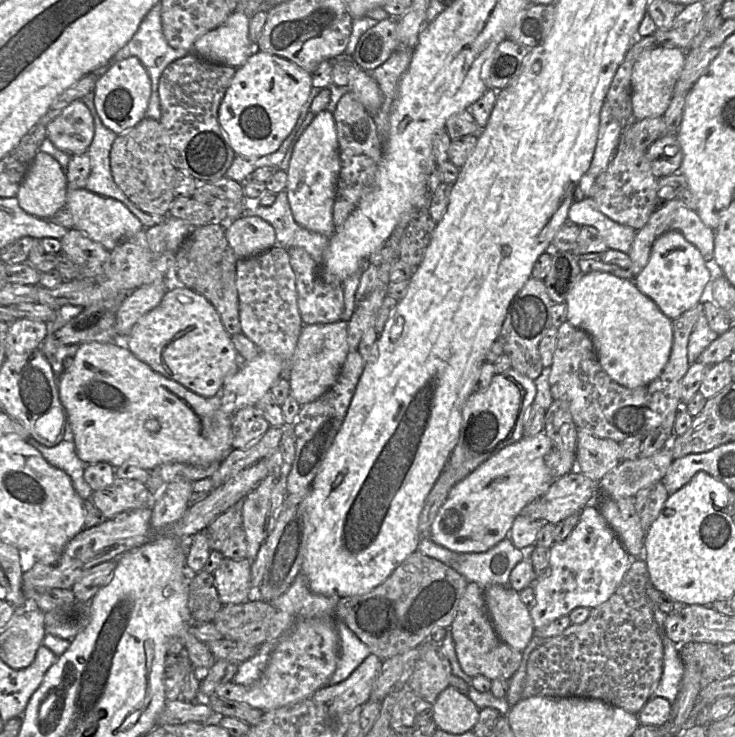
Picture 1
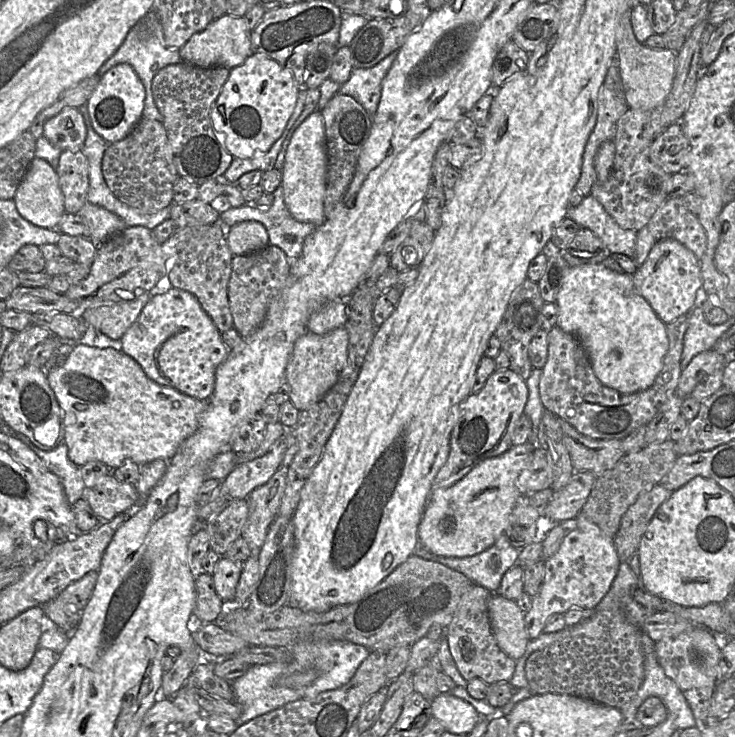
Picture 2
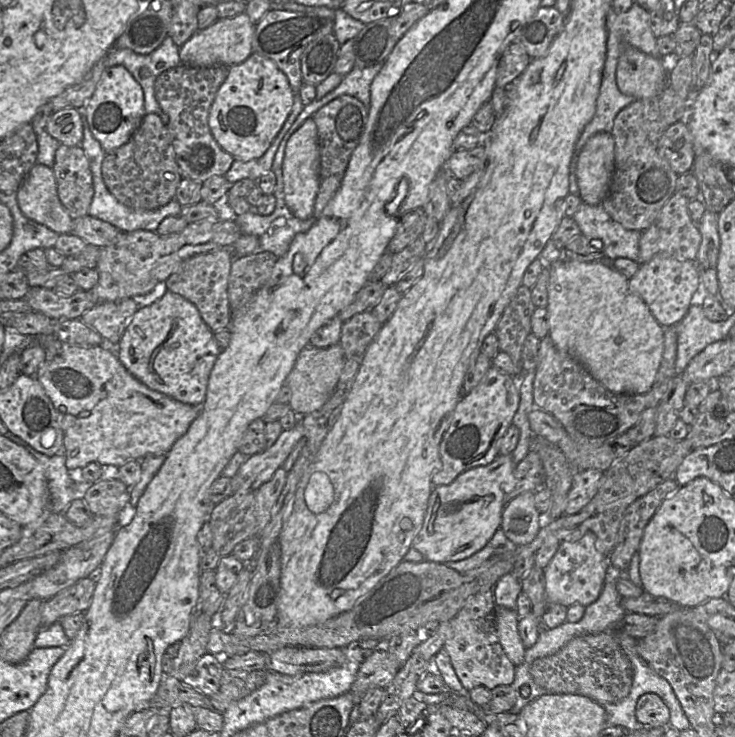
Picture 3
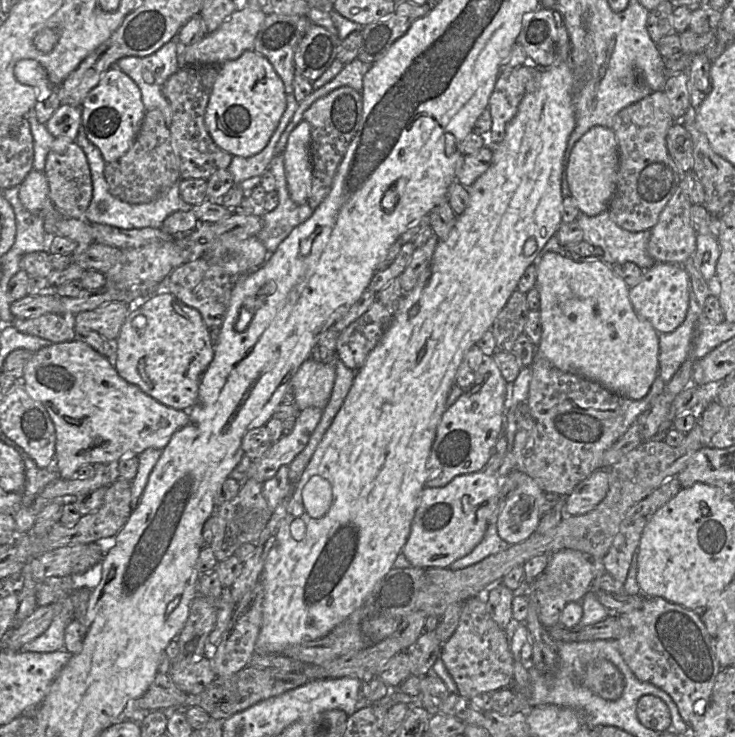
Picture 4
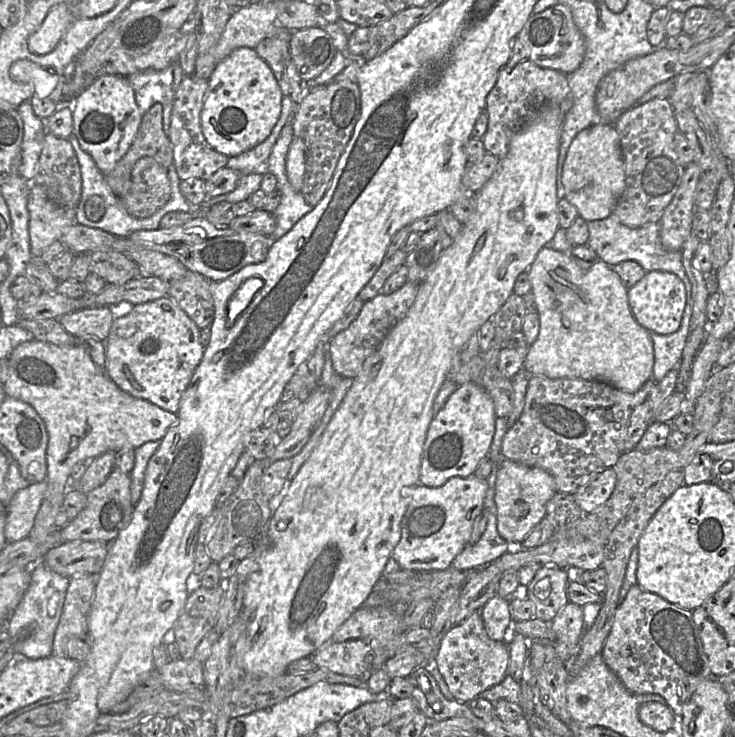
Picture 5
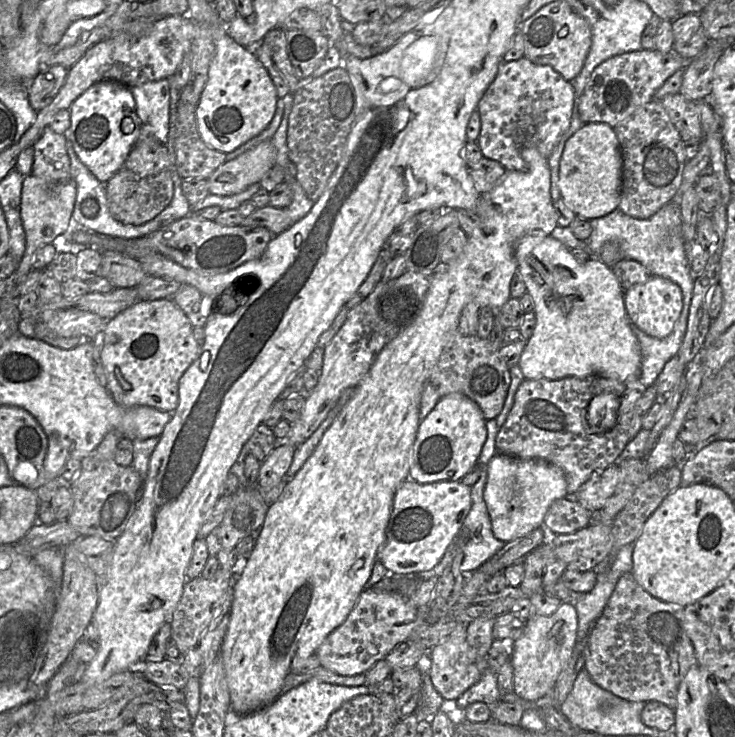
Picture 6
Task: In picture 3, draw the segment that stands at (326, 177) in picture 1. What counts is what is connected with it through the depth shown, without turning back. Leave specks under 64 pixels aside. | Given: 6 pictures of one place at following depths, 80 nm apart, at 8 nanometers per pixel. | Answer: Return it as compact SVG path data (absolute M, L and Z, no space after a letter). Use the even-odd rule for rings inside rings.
M312 117L292 134L285 149L282 165L285 202L299 219L309 219L314 215L314 206L320 184L320 152L318 130Z

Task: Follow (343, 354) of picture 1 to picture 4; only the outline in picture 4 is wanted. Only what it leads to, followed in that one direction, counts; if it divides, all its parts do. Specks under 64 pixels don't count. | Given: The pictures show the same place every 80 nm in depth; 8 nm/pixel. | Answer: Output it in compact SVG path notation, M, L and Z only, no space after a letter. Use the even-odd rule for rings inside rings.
M308 358L290 380L294 392L294 404L300 411L308 407L325 408L329 402L335 378L335 363L322 363Z

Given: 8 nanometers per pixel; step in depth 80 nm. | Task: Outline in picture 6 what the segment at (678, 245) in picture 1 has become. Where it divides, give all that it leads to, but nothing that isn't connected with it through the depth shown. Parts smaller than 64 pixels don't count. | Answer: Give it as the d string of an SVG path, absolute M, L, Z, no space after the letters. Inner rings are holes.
M651 276L643 284L638 284L624 293L625 309L630 321L645 334L663 339L672 333L683 308L680 287L669 279Z

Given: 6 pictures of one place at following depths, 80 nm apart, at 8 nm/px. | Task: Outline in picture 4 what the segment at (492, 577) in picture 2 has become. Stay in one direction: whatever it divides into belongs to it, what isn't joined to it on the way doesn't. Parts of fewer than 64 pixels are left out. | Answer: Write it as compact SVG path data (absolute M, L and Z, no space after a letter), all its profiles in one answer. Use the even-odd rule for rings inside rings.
M495 509L490 517L490 524L481 542L466 556L449 565L451 570L459 570L476 564L488 556L498 554L510 547L510 544L502 540L497 530L497 517L501 511Z

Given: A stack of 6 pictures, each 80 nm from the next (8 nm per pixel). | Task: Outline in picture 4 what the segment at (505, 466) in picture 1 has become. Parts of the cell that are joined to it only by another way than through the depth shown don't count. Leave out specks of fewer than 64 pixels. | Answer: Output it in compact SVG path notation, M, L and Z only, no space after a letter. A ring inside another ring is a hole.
M484 470L456 476L444 487L425 487L401 553L412 567L449 567L481 542L497 507L499 494L499 476Z

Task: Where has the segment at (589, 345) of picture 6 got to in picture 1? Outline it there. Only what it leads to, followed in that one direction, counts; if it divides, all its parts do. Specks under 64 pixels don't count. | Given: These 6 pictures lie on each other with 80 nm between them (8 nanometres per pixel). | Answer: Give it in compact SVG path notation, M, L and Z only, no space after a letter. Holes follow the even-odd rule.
M600 271L583 274L565 303L567 322L590 335L599 362L612 380L635 389L659 377L673 344L672 320L637 288L633 280Z

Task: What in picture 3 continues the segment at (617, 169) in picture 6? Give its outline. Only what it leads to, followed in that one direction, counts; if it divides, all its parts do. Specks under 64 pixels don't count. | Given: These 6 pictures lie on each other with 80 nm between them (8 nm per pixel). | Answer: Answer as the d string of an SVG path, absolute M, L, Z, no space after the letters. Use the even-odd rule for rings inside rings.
M596 133L581 150L576 178L581 201L599 205L606 197L615 166L615 141L612 133Z

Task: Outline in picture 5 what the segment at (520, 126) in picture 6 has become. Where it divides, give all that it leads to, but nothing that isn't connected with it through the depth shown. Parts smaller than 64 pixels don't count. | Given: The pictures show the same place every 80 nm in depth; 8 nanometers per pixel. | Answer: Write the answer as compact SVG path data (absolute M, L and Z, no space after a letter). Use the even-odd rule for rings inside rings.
M523 60L513 67L504 66L497 81L486 97L488 114L487 130L482 137L484 149L499 160L508 152L512 135L521 129L545 103L557 104L563 114L572 106L572 93L565 74L550 68L542 68L530 60Z

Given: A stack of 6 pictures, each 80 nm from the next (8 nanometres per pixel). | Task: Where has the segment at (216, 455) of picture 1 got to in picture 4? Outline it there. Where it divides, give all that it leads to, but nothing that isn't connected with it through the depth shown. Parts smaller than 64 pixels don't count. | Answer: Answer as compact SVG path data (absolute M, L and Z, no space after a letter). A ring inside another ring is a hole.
M81 341L52 343L34 352L21 379L29 395L44 405L54 424L55 462L63 479L74 478L74 473L85 464L118 462L122 457L138 456L148 448L163 450L173 434L189 421L187 411L165 406L127 382L106 356Z

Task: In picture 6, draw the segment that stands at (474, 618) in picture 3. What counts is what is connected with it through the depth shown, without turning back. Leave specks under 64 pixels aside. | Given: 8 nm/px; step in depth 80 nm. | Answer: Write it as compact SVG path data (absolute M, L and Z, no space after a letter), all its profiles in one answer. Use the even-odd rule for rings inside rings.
M459 624L441 643L430 651L432 683L446 700L458 699L467 689L476 684L486 667L487 657L480 656L467 642L468 624Z

